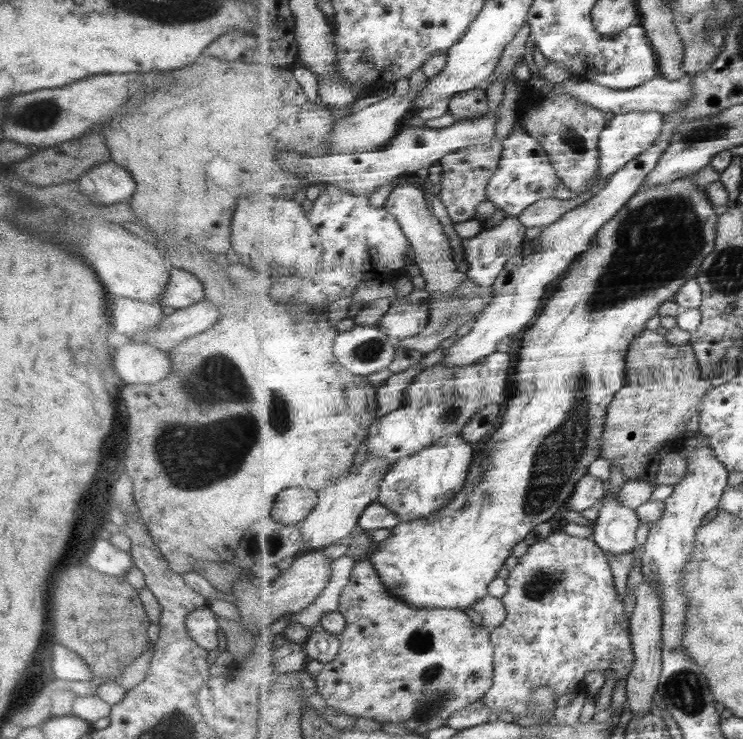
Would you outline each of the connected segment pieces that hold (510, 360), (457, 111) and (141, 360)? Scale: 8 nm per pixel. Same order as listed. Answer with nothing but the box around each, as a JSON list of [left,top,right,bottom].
[[366,351,515,471],[450,88,491,121],[111,340,170,385]]

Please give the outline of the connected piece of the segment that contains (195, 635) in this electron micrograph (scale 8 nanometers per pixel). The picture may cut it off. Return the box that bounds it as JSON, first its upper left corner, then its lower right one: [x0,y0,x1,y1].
[185,608,217,650]

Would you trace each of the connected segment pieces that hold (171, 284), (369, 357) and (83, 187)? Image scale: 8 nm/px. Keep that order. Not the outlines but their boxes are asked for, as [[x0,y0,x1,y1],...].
[[158,264,204,308],[334,325,397,378],[76,162,135,210]]

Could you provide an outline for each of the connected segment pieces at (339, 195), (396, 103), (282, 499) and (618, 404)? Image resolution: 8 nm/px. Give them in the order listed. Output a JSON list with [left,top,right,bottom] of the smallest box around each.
[[269,184,416,304],[331,79,430,155],[272,488,319,524],[601,329,713,486]]

